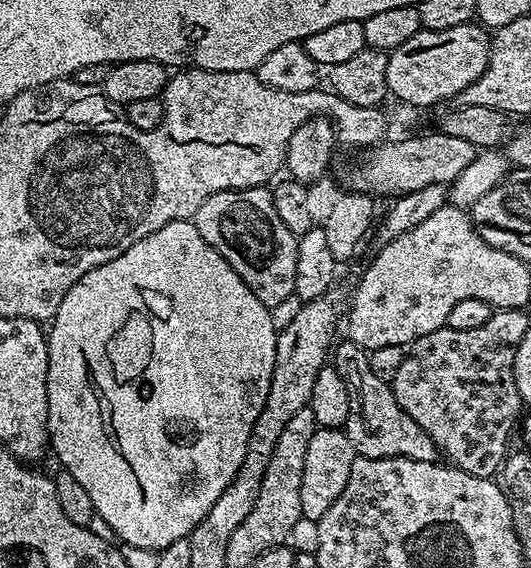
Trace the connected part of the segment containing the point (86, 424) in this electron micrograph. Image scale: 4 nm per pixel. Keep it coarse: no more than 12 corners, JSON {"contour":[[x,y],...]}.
{"contour":[[190,220],[68,288],[48,446],[119,543],[189,539],[278,330]]}

